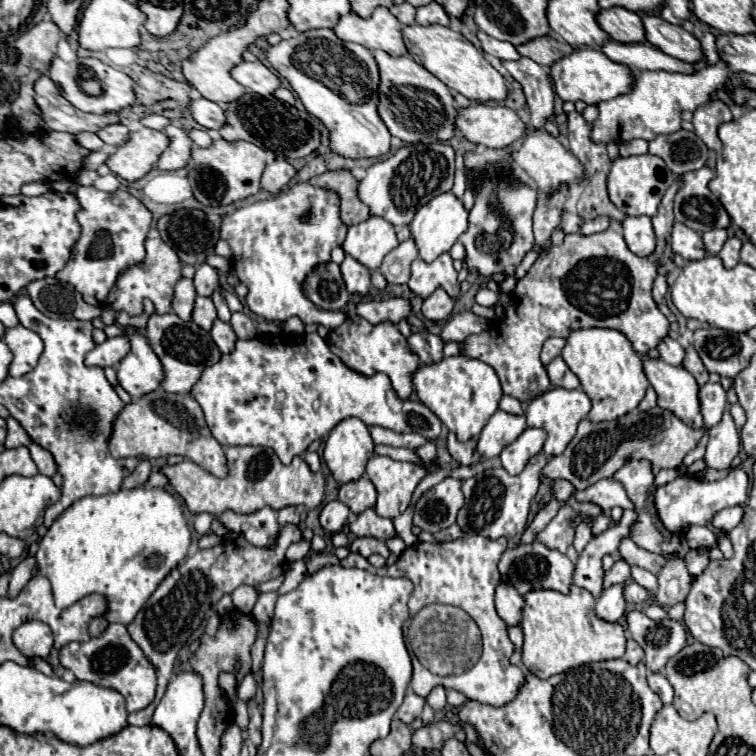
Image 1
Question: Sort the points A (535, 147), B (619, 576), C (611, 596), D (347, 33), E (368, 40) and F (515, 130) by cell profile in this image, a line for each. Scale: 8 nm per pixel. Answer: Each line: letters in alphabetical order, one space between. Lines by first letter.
A
B
C
D E
F

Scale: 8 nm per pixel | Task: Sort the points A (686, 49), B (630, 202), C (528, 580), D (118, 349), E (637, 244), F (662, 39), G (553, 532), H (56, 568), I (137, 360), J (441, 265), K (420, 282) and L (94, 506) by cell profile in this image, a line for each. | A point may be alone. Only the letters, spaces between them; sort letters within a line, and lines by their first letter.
A F
B
C
D
E
G
H L
I
J K

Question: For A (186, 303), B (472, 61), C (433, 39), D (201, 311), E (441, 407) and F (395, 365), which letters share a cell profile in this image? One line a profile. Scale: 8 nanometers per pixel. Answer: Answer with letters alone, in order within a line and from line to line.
A
B C
D
E
F

